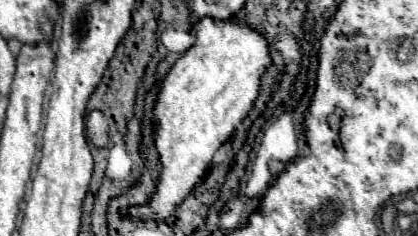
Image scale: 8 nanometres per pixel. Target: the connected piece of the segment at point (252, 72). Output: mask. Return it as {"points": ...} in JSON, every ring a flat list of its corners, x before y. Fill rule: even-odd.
{"points":[[237,17,197,21,195,45,171,67,155,107,155,145,163,173,149,205,127,209,135,219,167,219,193,187,203,179,215,151,231,137,259,97,261,77,273,63,263,33]]}

